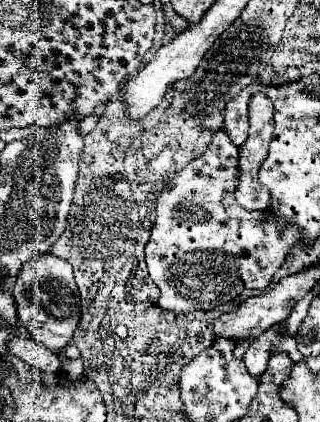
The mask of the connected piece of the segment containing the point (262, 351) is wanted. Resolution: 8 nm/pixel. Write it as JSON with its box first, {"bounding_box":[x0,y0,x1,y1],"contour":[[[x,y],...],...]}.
{"bounding_box":[244,323,304,377],"contour":[[[284,323],[272,325],[268,331],[264,331],[256,341],[248,347],[244,353],[244,363],[250,375],[260,377],[266,367],[272,353],[286,353],[292,361],[304,361],[304,357],[298,353],[296,341],[286,333]]]}

